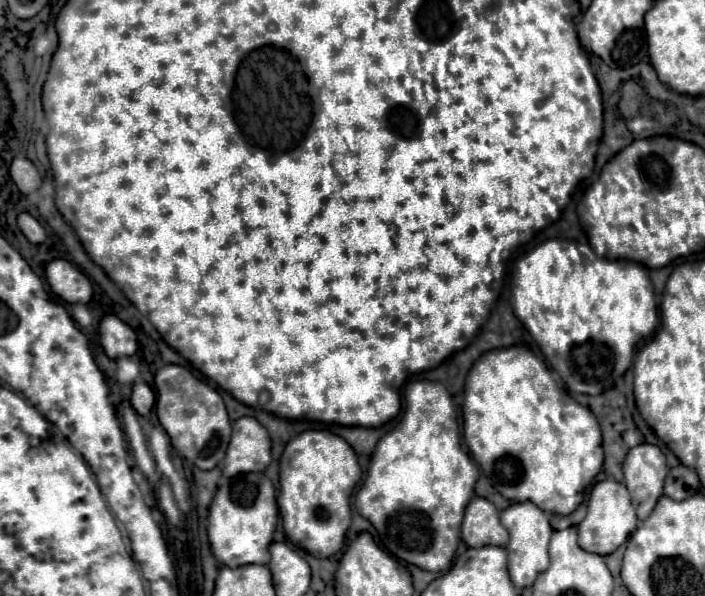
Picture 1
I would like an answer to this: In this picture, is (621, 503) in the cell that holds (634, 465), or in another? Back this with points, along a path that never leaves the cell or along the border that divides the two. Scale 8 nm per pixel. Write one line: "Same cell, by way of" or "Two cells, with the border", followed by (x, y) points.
Two cells, with the border (625, 484), (627, 490), (629, 491), (631, 502), (635, 507), (636, 515), (639, 522)

